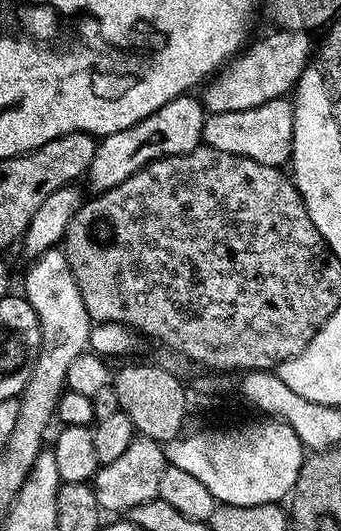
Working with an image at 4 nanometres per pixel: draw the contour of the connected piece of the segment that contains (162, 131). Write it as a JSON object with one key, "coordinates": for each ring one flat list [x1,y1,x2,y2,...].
{"coordinates":[[192,93,179,94,175,100,163,104,163,108,153,110,151,116,131,124,114,134,106,134,98,141,95,156,91,156,87,181,93,192,110,190,135,172,142,170,156,158,166,158,168,154,186,154,202,145,201,133,207,111,200,97]]}

